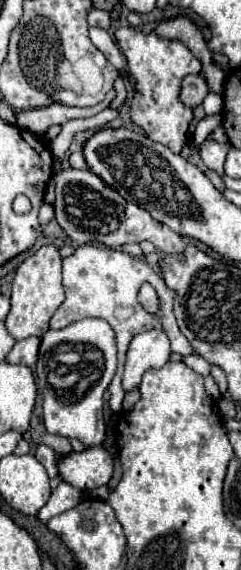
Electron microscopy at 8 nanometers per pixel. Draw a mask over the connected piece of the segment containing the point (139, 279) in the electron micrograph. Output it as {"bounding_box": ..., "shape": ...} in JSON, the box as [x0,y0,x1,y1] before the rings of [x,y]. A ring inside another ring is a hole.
{"bounding_box":[51,244,193,412],"shape":[[[83,244],[69,258],[63,260],[63,288],[65,288],[65,302],[51,316],[53,330],[65,328],[77,320],[93,316],[93,318],[107,320],[117,334],[119,366],[107,388],[109,390],[109,406],[113,412],[121,412],[121,402],[125,398],[125,390],[121,388],[121,376],[123,376],[125,352],[135,334],[139,334],[143,330],[151,330],[151,328],[165,328],[165,332],[171,340],[173,352],[177,352],[181,356],[193,354],[191,344],[179,332],[179,326],[173,316],[173,292],[165,286],[163,278],[155,270],[151,270],[151,266],[145,260],[135,258],[123,250],[113,250],[107,246],[95,246],[95,244]],[[143,282],[149,282],[159,296],[159,310],[153,314],[145,312],[143,306],[137,302],[137,292]]]}

